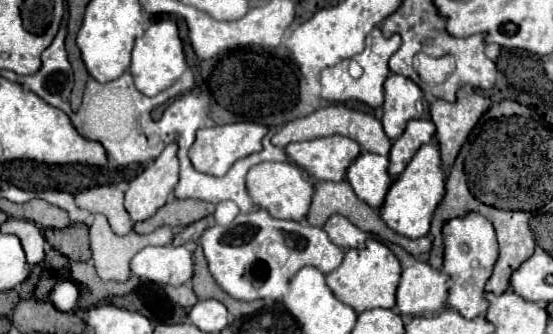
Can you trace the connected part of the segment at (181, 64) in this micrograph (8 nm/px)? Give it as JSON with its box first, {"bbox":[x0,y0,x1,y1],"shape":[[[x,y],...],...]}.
{"bbox":[129,20,187,96],"shape":[[[161,20],[161,22],[151,24],[145,30],[145,34],[135,40],[129,72],[135,80],[137,90],[143,92],[145,96],[155,96],[161,90],[169,88],[175,80],[181,78],[181,74],[185,70],[187,70],[187,62],[185,62],[185,54],[183,54],[183,44],[179,38],[177,24],[173,20]]]}

